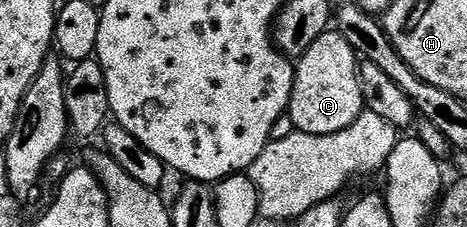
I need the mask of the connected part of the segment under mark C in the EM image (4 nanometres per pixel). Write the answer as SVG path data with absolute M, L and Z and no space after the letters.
M339 31L324 33L312 44L307 57L299 58L290 106L292 121L306 135L334 135L355 123L365 109L356 49Z

